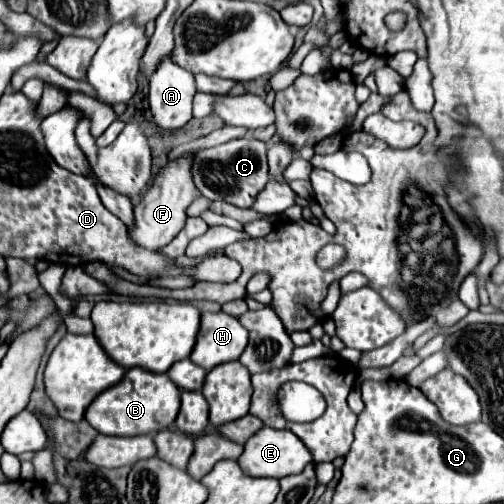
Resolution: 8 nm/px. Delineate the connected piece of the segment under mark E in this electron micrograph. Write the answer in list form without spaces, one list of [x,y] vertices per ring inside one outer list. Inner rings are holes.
[[[266,426],[244,444],[244,452],[238,458],[240,468],[248,476],[270,476],[278,480],[290,474],[300,474],[304,466],[308,466],[310,462],[312,462],[312,454],[296,434],[292,434],[290,430],[272,430]]]

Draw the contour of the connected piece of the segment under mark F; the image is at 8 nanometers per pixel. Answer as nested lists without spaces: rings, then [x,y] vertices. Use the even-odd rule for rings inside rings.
[[[194,152],[192,154],[186,154],[186,156],[180,156],[174,162],[168,162],[158,172],[158,176],[154,178],[152,188],[148,188],[142,194],[140,202],[134,206],[134,226],[132,226],[132,230],[128,230],[128,234],[130,234],[130,240],[136,246],[146,248],[146,250],[152,250],[152,252],[158,252],[184,226],[186,208],[190,206],[190,202],[198,194],[198,190],[192,184],[192,176],[190,176],[190,160],[192,160],[192,156],[194,156]]]

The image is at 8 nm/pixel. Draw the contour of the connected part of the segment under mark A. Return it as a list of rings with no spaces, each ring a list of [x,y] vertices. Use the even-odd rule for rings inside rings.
[[[170,54],[160,60],[150,80],[150,112],[162,130],[178,130],[192,118],[192,98],[196,94],[194,76],[172,64]]]

